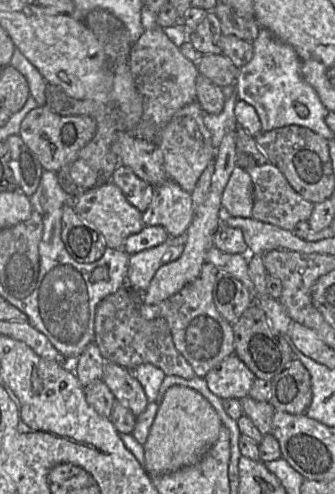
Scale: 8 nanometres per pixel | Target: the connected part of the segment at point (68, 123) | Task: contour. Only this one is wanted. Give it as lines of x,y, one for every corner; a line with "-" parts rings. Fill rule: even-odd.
47,106
31,110
23,119
18,135
36,155
46,171
59,171
65,164
73,163
73,156
95,136
96,122
89,116
60,116

